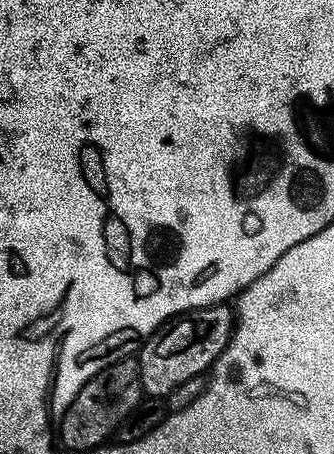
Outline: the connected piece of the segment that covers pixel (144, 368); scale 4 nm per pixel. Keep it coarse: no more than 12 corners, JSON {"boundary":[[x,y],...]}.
{"boundary":[[229,303],[161,324],[136,353],[143,393],[166,398],[230,345]]}

